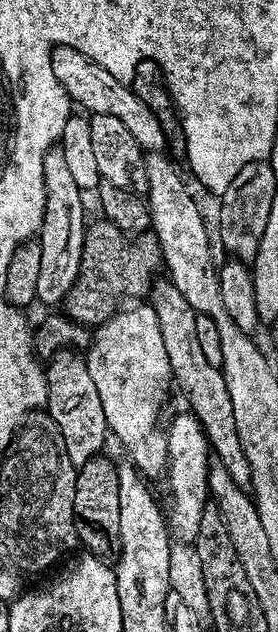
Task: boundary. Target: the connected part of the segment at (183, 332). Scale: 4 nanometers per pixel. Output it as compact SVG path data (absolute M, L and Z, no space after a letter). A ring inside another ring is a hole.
M158 279L151 284L148 304L156 311L160 336L164 339L164 351L168 351L170 372L177 388L178 385L182 388L182 393L189 402L187 408L199 419L219 464L226 468L232 479L236 479L238 485L249 486L252 467L248 467L248 455L244 455L244 447L240 443L239 432L236 431L227 381L217 366L208 365L200 351L195 321L198 314L188 303L188 299L184 299L184 295L176 291L169 279Z

